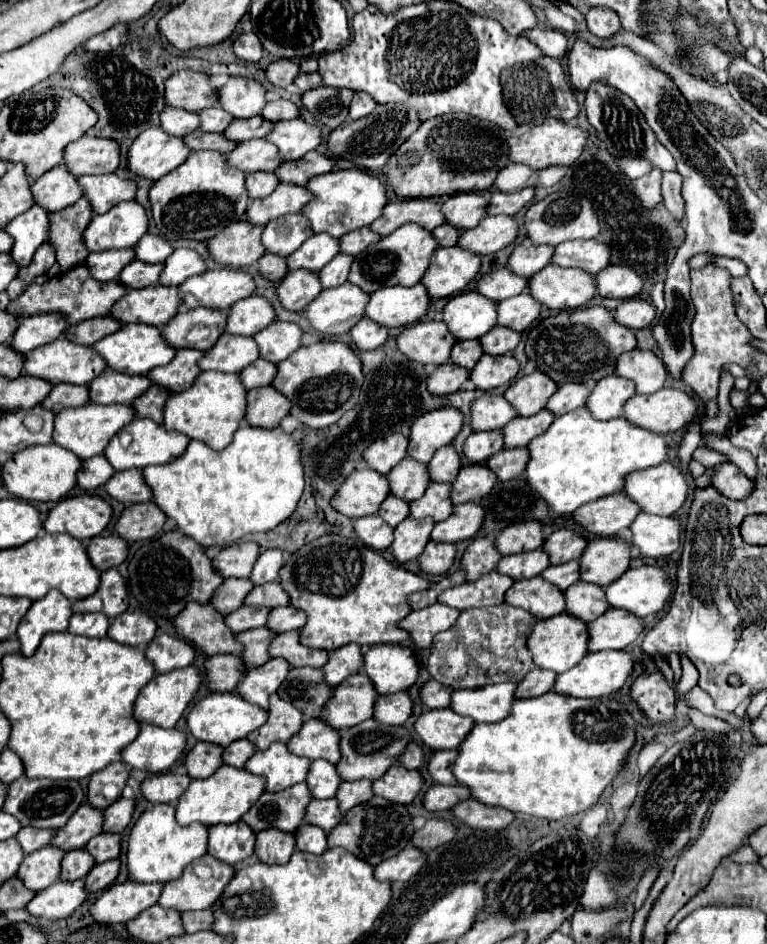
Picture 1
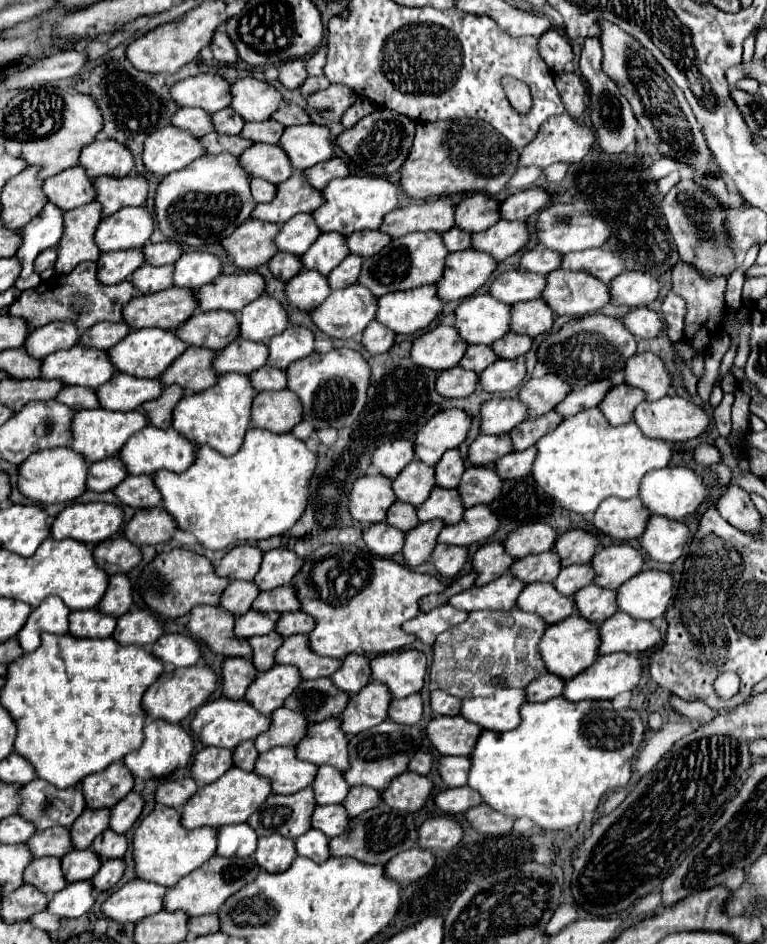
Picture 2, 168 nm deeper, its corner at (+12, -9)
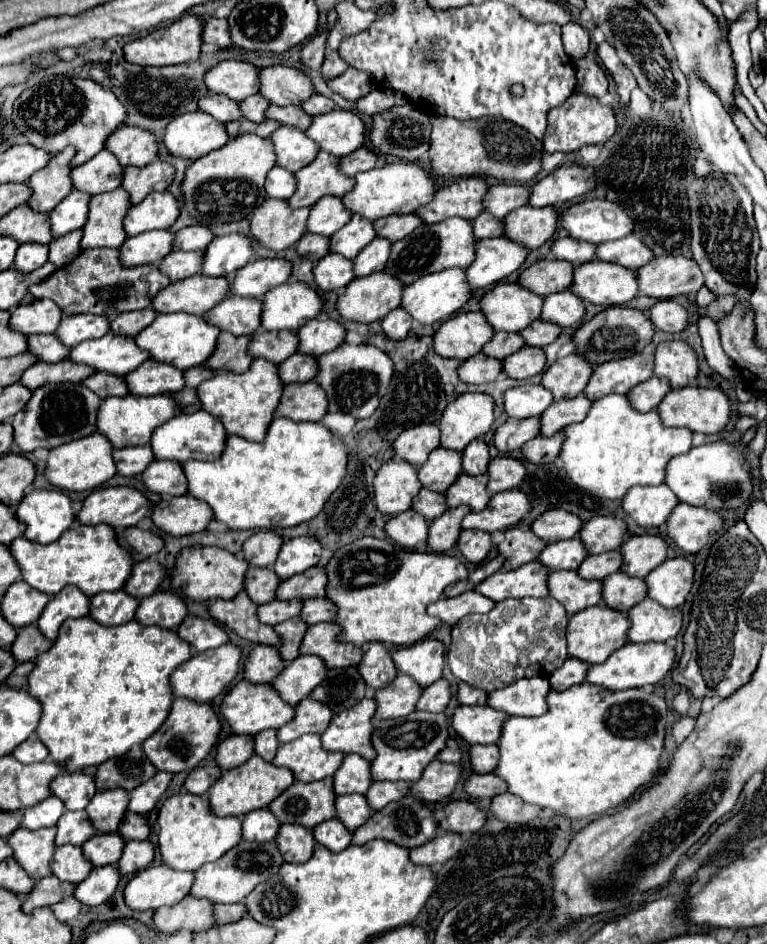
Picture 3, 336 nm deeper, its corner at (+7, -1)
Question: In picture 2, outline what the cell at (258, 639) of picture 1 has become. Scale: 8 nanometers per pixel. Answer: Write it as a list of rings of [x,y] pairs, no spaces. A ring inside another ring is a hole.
[[[277,632],[249,638],[249,646],[253,650],[251,662],[257,668],[257,672],[265,672],[265,670],[269,670],[275,664],[273,654],[275,654],[275,650],[277,650],[277,646],[281,642],[283,642],[283,636],[279,636]]]

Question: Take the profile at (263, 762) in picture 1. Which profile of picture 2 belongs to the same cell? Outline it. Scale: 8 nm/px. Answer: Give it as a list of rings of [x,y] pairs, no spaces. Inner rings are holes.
[[[271,748],[257,756],[255,774],[269,778],[275,794],[295,794],[315,778],[317,766],[297,760],[293,748]]]

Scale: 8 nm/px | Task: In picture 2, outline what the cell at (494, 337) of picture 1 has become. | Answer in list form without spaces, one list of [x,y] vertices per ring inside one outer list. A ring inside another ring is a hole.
[[[507,332],[503,338],[495,340],[493,344],[489,344],[491,350],[505,360],[513,360],[523,356],[529,348],[531,348],[531,338],[529,336],[521,336],[521,334],[511,334]]]

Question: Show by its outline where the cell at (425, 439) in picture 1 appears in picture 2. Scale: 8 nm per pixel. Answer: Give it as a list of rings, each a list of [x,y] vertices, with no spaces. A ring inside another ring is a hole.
[[[443,410],[435,414],[423,430],[415,434],[415,458],[427,466],[435,466],[445,450],[457,448],[471,426],[471,418],[463,410]]]

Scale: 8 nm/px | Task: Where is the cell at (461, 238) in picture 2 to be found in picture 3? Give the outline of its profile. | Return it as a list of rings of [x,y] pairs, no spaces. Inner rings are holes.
[[[482,212],[476,220],[474,220],[474,230],[476,230],[476,238],[494,238],[494,236],[504,236],[504,220]]]

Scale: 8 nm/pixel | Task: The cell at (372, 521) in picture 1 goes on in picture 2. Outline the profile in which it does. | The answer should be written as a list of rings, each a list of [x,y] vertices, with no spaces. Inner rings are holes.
[[[387,522],[371,524],[369,528],[363,530],[363,540],[365,540],[367,548],[381,558],[391,558],[391,556],[399,554],[403,548],[403,536],[405,534],[401,530],[387,526]]]

